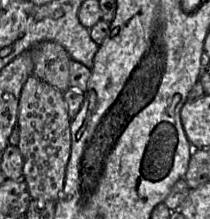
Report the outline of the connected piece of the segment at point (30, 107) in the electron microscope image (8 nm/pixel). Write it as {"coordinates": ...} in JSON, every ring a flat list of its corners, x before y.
{"coordinates":[[31,75,20,94,17,125,18,148,23,157,23,179,31,198,57,202,64,188,71,154,71,119,63,92]]}

